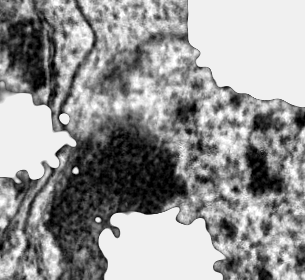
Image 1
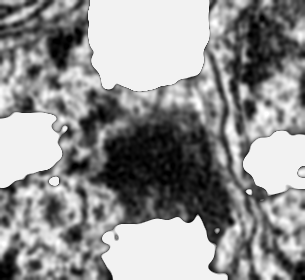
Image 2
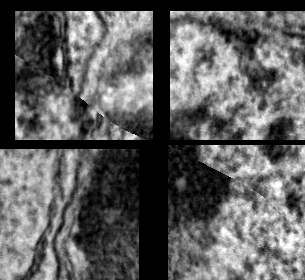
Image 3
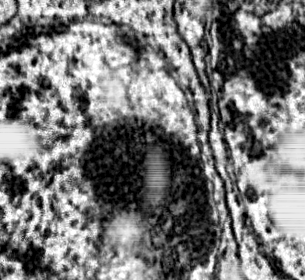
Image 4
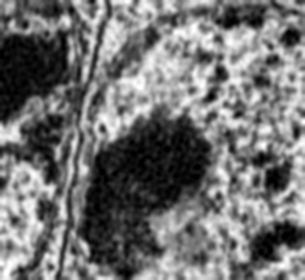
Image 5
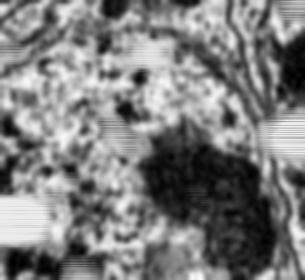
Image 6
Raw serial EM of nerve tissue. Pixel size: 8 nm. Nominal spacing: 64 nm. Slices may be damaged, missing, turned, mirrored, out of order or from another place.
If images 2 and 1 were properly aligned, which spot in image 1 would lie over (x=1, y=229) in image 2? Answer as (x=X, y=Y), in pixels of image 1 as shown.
(x=275, y=249)

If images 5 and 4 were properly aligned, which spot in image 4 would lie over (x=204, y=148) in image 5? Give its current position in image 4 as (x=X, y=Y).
(x=90, y=155)

